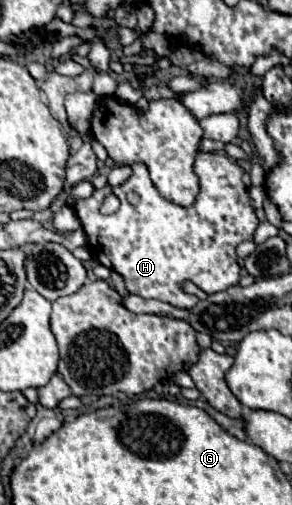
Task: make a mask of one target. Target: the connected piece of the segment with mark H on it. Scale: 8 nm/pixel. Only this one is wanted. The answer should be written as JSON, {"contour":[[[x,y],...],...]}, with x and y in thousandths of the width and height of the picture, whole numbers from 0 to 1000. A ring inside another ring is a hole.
{"contour":[[[688,301],[668,317],[668,341],[688,360],[688,380],[654,412],[620,412],[558,396],[517,368],[497,325],[462,325],[449,352],[414,368],[366,364],[360,372],[325,376],[312,392],[271,392],[243,404],[291,455],[312,507],[360,531],[408,539],[449,582],[469,578],[490,590],[531,590],[634,614],[682,596],[678,588],[627,574],[627,558],[640,554],[702,582],[736,582],[818,562],[825,531],[812,523],[805,491],[839,475],[866,475],[887,444],[887,432],[860,412],[853,376],[825,356],[839,337],[805,317],[750,301]],[[380,380],[401,384],[414,408],[394,424],[353,428],[339,420],[346,396]],[[442,380],[476,388],[469,404],[435,396]]]}

